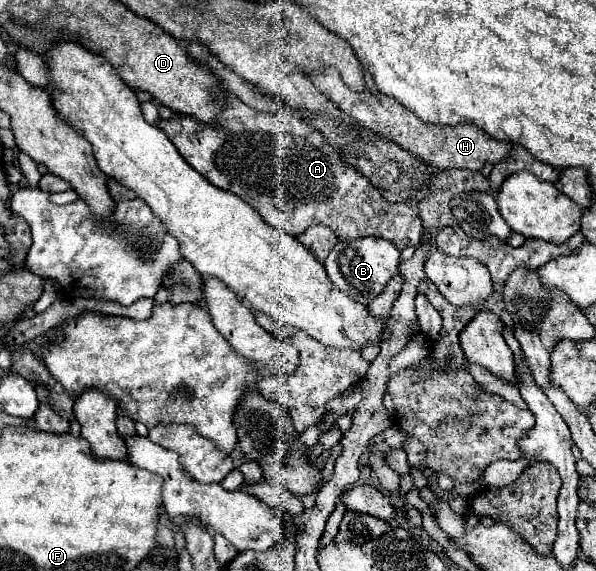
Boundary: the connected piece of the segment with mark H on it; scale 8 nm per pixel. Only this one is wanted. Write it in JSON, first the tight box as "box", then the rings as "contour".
{"box":[309,69,511,171],"contour":[[[317,69],[317,71],[309,71],[309,79],[313,81],[313,85],[327,95],[329,101],[333,101],[343,113],[347,113],[355,123],[361,123],[363,127],[371,129],[373,133],[377,133],[379,137],[385,137],[387,141],[397,143],[399,147],[407,149],[411,155],[419,157],[421,161],[425,161],[427,165],[437,167],[439,171],[445,169],[481,169],[487,161],[497,163],[501,159],[505,159],[509,155],[511,143],[507,141],[497,141],[493,139],[489,133],[485,133],[483,129],[479,129],[477,125],[433,125],[433,123],[423,123],[417,115],[413,115],[409,109],[405,109],[399,101],[395,101],[389,95],[375,95],[371,91],[353,91],[349,89],[337,69]]]}

